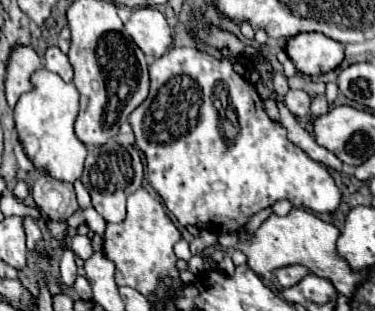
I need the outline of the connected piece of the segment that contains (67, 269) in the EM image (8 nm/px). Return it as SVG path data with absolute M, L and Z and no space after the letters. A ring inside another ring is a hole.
M64 250L62 258L60 258L60 278L64 280L66 286L72 286L74 280L78 278L76 264L74 264L74 252L72 250Z

